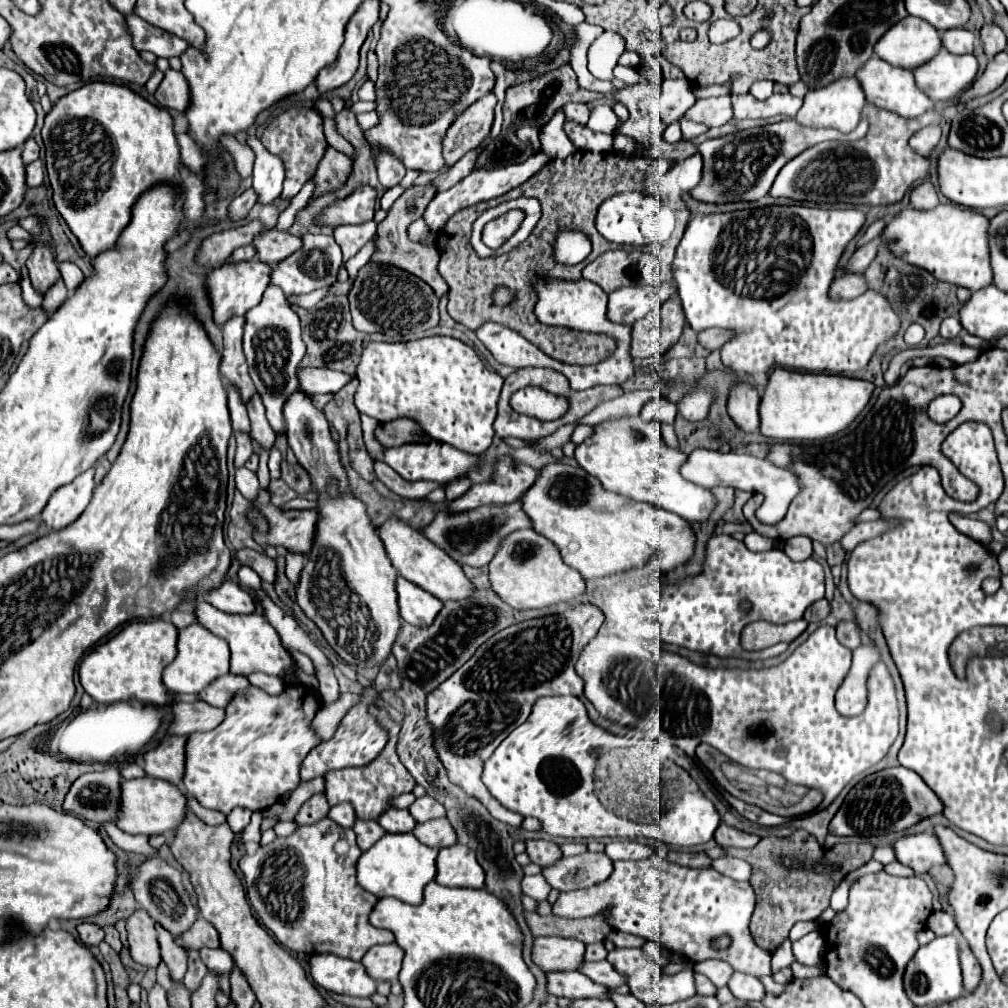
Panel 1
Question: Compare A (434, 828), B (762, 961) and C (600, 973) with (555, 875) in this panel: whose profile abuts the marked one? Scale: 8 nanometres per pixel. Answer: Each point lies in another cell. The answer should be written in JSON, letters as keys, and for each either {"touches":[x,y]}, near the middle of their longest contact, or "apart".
{"A":"apart","B":{"touches":[593,884]},"C":"apart"}

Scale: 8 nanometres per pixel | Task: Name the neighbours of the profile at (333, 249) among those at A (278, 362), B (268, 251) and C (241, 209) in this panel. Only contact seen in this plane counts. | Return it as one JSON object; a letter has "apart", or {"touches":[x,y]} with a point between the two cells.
{"A":{"touches":[280,288]},"B":{"touches":[290,253]},"C":"apart"}

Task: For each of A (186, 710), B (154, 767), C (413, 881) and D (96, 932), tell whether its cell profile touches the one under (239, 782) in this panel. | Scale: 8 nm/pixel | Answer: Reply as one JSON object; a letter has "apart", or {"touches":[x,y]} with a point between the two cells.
{"A":{"touches":[210,729]},"B":{"touches":[185,762]},"C":"apart","D":"apart"}

